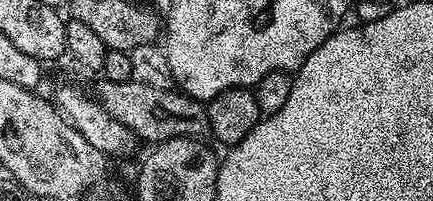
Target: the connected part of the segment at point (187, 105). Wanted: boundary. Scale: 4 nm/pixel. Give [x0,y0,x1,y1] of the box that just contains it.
[93,80,211,143]

